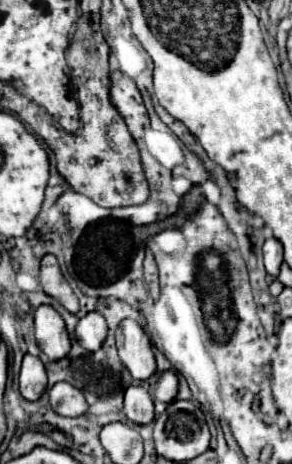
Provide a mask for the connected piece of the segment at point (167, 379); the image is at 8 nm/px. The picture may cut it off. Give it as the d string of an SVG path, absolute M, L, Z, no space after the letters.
M168 370L168 372L162 372L160 374L160 380L156 384L156 390L154 390L154 396L160 400L160 402L166 402L170 404L178 394L178 376Z

